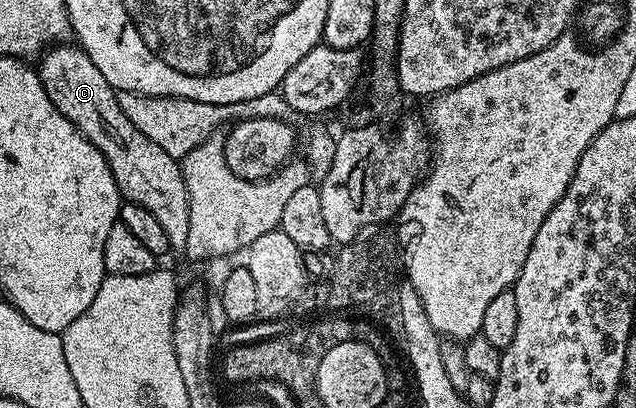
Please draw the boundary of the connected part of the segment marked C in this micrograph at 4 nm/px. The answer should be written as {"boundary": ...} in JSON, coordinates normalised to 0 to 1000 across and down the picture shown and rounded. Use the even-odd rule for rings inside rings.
{"boundary":[[[97,103],[82,110],[63,130],[63,147],[64,157],[57,159],[58,189],[68,201],[68,221],[74,221],[74,240],[80,240],[86,270],[93,270],[93,279],[99,279],[99,289],[105,289],[116,304],[137,338],[137,348],[143,348],[143,358],[149,358],[149,368],[162,377],[192,483],[204,500],[225,505],[225,515],[237,515],[237,525],[244,525],[250,554],[256,554],[263,574],[267,610],[274,620],[278,615],[278,623],[289,620],[294,603],[294,561],[300,544],[300,515],[283,400],[206,304],[187,265],[184,218],[168,201],[168,191],[162,191],[162,181],[156,181],[156,162],[149,162],[149,152],[143,152],[140,135],[119,105]]]}

